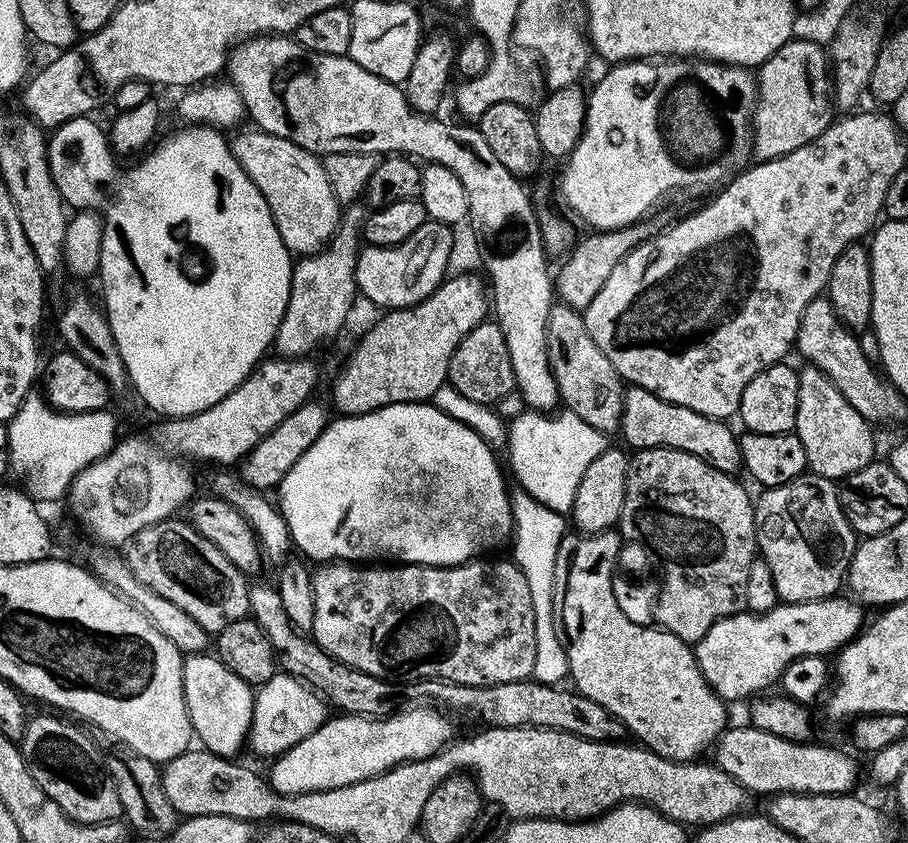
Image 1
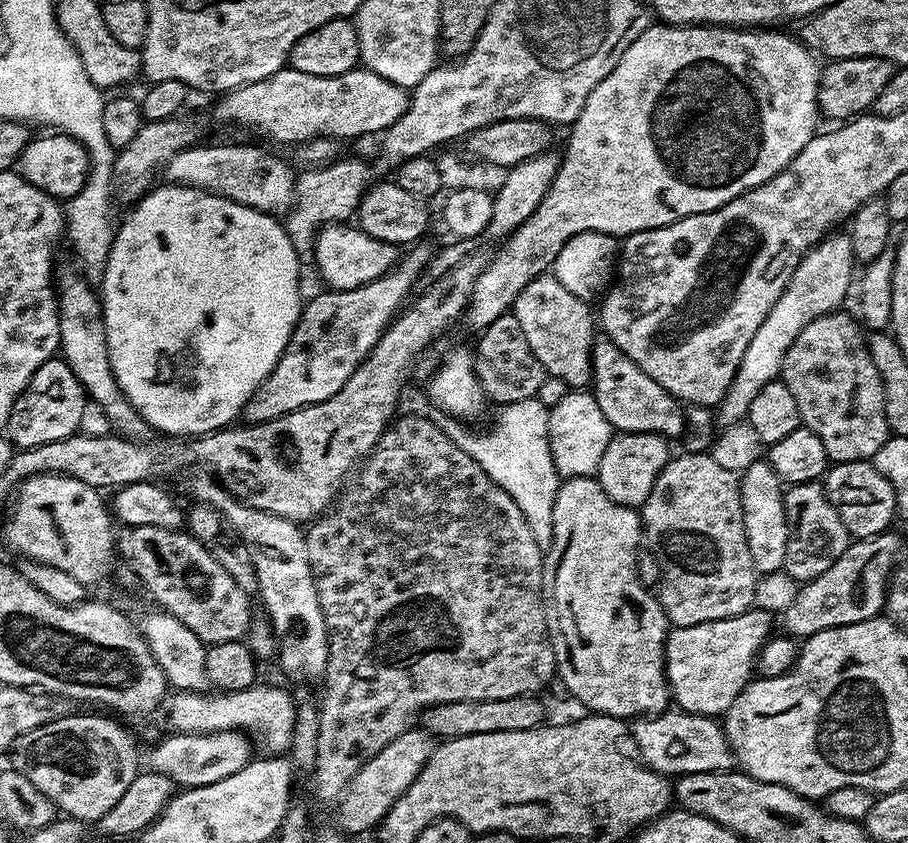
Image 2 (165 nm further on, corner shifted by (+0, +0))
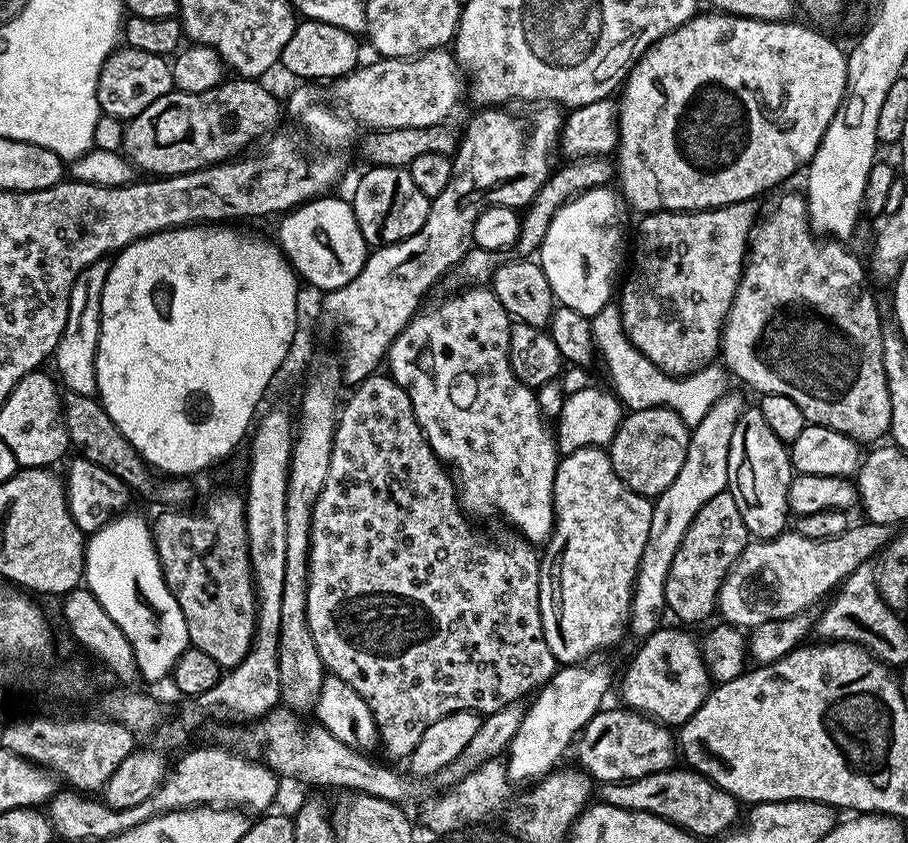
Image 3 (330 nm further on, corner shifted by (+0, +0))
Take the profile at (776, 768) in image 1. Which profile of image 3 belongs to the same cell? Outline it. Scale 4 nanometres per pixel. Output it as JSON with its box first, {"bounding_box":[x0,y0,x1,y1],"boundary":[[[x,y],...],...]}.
{"bounding_box":[574,706,678,784],"boundary":[[[627,706],[605,707],[594,714],[574,741],[575,763],[593,781],[618,784],[622,780],[646,778],[655,772],[666,772],[678,756],[678,740],[671,727],[643,712],[633,712]]]}

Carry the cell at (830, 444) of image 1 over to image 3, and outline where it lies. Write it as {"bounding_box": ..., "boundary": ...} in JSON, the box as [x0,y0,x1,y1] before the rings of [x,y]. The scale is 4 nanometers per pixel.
{"bounding_box":[719,191,890,442],"boundary":[[[799,191],[796,192],[784,192],[772,205],[768,208],[768,213],[761,215],[757,219],[750,237],[750,243],[748,246],[748,255],[746,257],[746,263],[744,270],[740,278],[740,285],[736,287],[736,293],[732,299],[732,305],[728,311],[728,317],[724,320],[724,327],[720,329],[720,351],[719,355],[722,357],[722,364],[725,369],[733,377],[736,376],[744,384],[749,384],[750,387],[756,391],[756,394],[786,394],[786,398],[791,398],[798,406],[798,410],[802,410],[805,421],[810,424],[817,424],[818,426],[826,426],[830,430],[838,430],[842,434],[846,434],[851,440],[857,442],[865,442],[864,440],[876,440],[872,442],[880,442],[880,440],[889,435],[888,427],[890,426],[890,390],[886,386],[886,370],[882,366],[882,338],[884,337],[884,328],[882,323],[880,324],[880,308],[876,305],[876,300],[872,297],[872,292],[868,289],[868,282],[870,283],[869,273],[866,271],[865,261],[859,260],[852,252],[847,252],[845,245],[841,241],[833,240],[831,238],[821,238],[817,233],[812,231],[812,225],[808,223],[808,201],[804,199],[803,195]]]}

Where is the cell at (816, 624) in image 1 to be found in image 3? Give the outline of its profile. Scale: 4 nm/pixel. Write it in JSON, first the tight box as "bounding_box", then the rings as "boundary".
{"bounding_box":[620,626,710,726],"boundary":[[[661,626],[643,637],[641,644],[644,645],[624,672],[624,681],[620,684],[620,696],[624,700],[621,701],[633,712],[643,712],[665,726],[684,725],[698,706],[702,706],[710,691],[701,641],[680,628]]]}

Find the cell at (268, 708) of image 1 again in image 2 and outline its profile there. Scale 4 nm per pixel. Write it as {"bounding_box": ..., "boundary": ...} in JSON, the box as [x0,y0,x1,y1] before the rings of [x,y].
{"bounding_box":[146,730,254,789],"boundary":[[[239,730],[235,732],[177,732],[168,734],[165,740],[160,740],[153,746],[152,753],[149,756],[147,753],[146,764],[151,771],[168,776],[172,779],[173,785],[185,789],[222,782],[222,778],[230,778],[230,774],[238,774],[238,770],[245,768],[253,756],[254,748],[249,737]]]}

